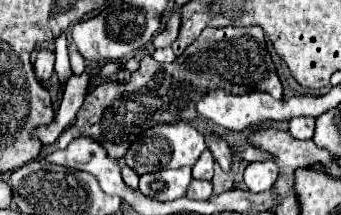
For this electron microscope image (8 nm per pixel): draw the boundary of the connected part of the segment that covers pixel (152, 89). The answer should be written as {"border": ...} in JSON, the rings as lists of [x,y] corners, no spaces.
{"border":[[[208,27],[192,45],[188,45],[188,49],[184,49],[180,57],[176,57],[174,63],[166,65],[156,63],[150,55],[146,55],[140,69],[132,73],[128,83],[102,83],[84,99],[84,105],[76,115],[76,123],[58,137],[58,147],[66,149],[72,139],[90,135],[104,145],[108,157],[122,159],[130,141],[144,129],[160,121],[194,121],[198,115],[196,101],[206,89],[222,89],[232,95],[264,91],[274,99],[282,97],[282,83],[276,75],[274,63],[270,61],[264,31],[260,27]]]}

